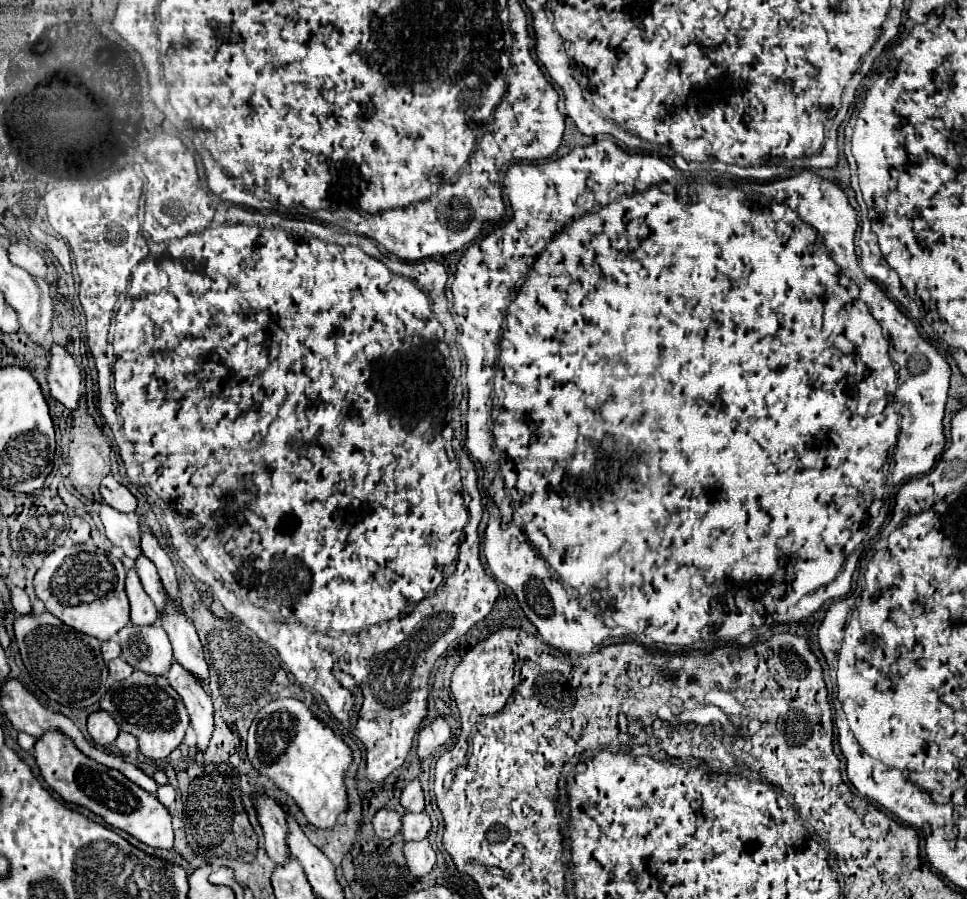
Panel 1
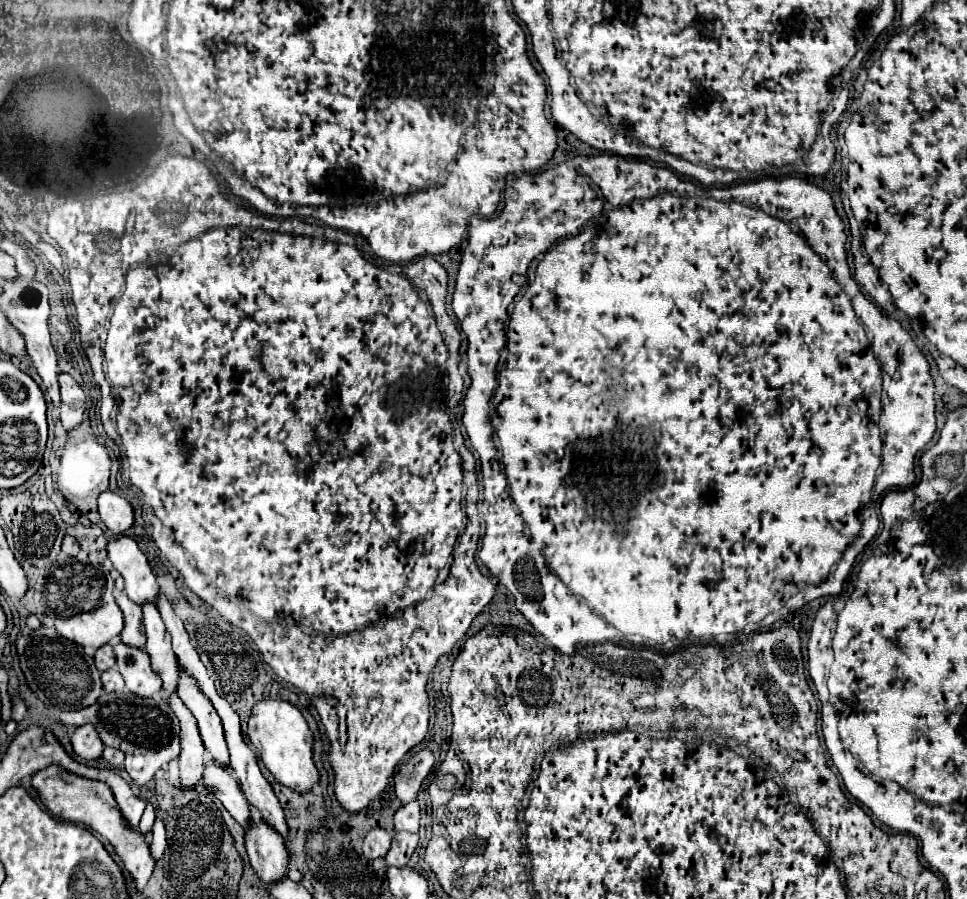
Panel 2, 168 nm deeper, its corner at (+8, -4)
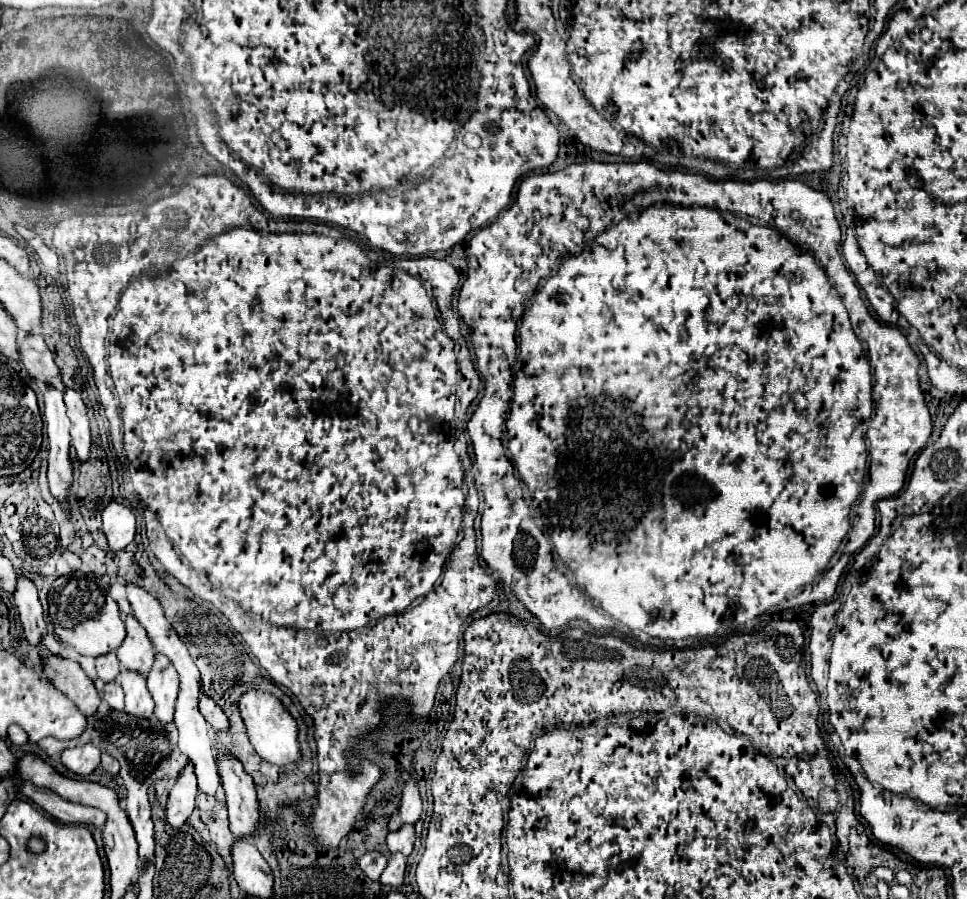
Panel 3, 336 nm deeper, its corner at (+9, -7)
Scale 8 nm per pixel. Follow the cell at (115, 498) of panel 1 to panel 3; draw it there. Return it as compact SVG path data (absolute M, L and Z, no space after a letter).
M109 502L105 506L101 518L103 518L103 532L107 536L111 550L121 550L133 540L135 516L127 506L123 506L119 502Z

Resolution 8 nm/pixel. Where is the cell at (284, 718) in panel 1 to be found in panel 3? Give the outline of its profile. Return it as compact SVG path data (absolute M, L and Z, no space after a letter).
M259 690L245 692L239 700L239 710L241 710L243 722L247 728L247 736L263 760L277 764L281 768L293 766L299 762L299 758L301 758L299 726L297 726L295 718L285 710L285 706L273 694L259 692Z

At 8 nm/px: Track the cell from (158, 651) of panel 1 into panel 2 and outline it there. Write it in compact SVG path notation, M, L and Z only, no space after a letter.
M114 645L116 665L126 681L126 689L138 697L154 697L160 691L160 679L152 675L150 659L146 651L136 651L134 647Z

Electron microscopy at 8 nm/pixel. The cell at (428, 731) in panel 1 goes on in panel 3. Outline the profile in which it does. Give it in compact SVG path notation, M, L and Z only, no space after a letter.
M409 780L403 786L403 794L401 794L401 802L399 808L393 812L391 820L389 820L389 830L397 830L403 824L415 824L421 816L421 796L419 796L419 788L417 788L417 780Z

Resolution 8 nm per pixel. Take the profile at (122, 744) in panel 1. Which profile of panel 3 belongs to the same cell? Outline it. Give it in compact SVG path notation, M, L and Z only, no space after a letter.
M103 752L103 754L101 754L101 768L103 768L105 772L113 774L113 776L117 776L117 774L119 774L119 762L117 762L111 754L107 754L107 752Z

